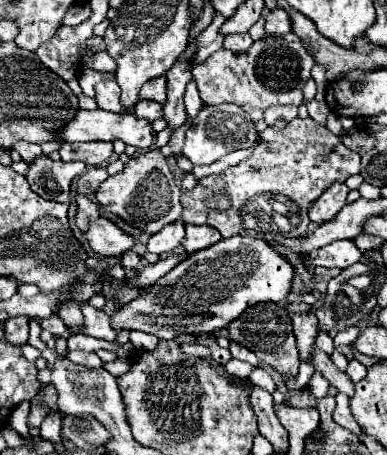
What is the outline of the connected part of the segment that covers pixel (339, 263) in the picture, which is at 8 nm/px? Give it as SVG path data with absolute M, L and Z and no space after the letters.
M352 240L330 242L318 250L308 252L306 266L324 266L324 268L346 268L358 262L362 252L354 246Z

